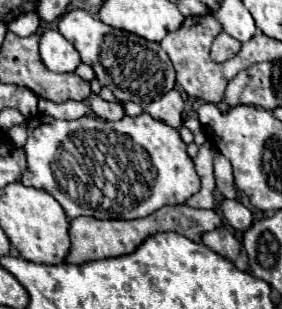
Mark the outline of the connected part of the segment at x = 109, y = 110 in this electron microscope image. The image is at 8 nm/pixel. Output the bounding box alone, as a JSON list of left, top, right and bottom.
[87,94,123,120]

